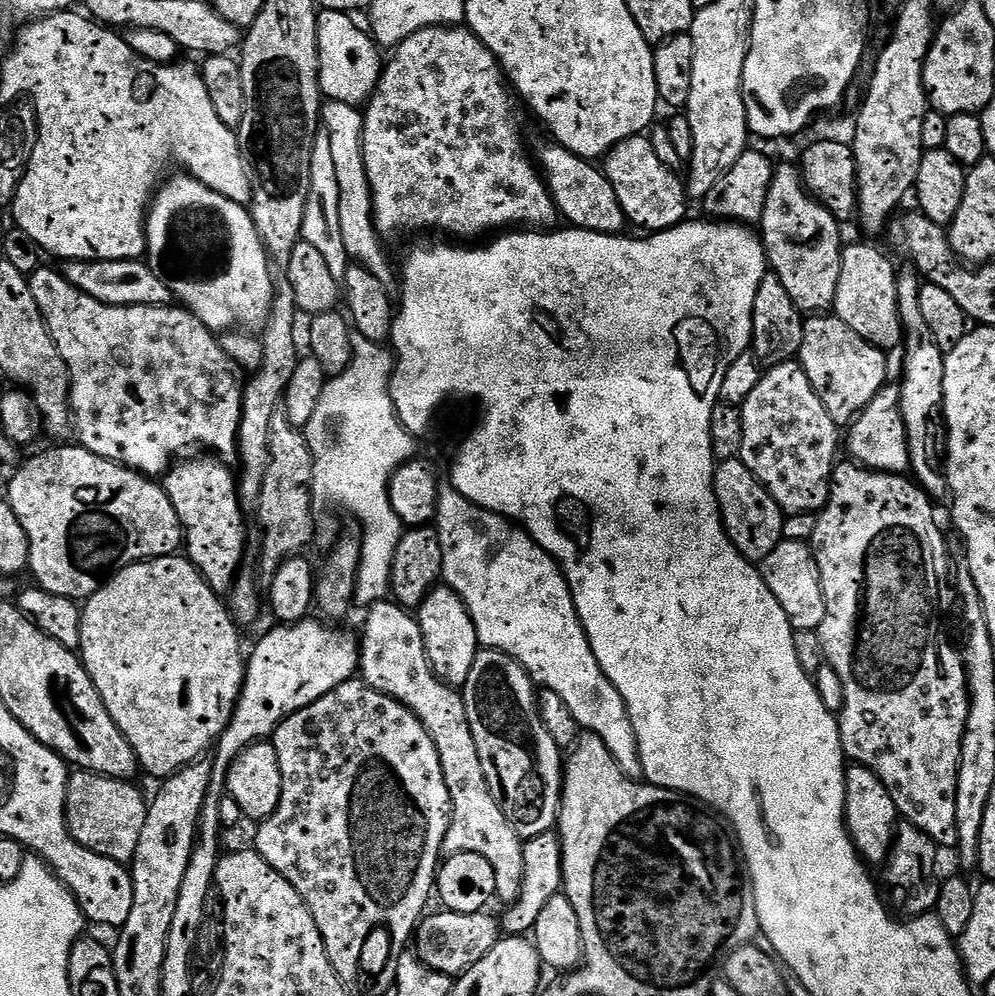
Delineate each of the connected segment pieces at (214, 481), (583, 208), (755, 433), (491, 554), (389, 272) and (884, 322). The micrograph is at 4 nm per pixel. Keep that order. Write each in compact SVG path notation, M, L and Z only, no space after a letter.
M208 454L197 456L200 456L197 460L184 458L173 463L163 477L162 487L178 514L178 522L184 527L187 560L217 594L228 594L242 571L240 563L244 560L246 532L240 510L242 501L237 481L233 473L232 476L228 473L229 465Z
M548 142L540 152L538 164L542 169L544 183L547 184L552 201L556 203L556 211L574 228L585 228L591 232L601 232L607 236L623 233L626 219L618 196L614 194L614 186L593 161L584 160L561 144Z
M795 359L784 360L781 364L771 365L761 375L758 386L750 398L746 398L740 408L742 414L742 450L738 459L762 482L764 489L778 502L788 516L803 516L819 513L828 505L828 490L832 482L832 470L838 463L836 447L841 447L842 432L826 414L822 398L814 394L806 370Z
M451 486L439 489L434 524L442 542L443 583L462 598L481 645L512 656L528 672L533 684L554 690L554 694L566 702L566 707L570 709L570 714L574 714L581 729L594 733L606 744L606 750L610 750L616 765L631 780L640 780L644 771L630 714L622 694L618 694L610 678L606 678L602 666L598 666L598 658L594 658L594 650L590 650L590 642L580 619L576 617L572 592L568 589L559 564L539 548L523 528L511 520L505 520L497 512L472 504Z
M327 99L321 105L321 125L330 136L331 153L338 183L338 218L341 223L342 242L351 261L361 263L378 278L394 304L399 303L401 287L399 277L394 274L392 264L382 248L382 238L376 230L373 218L372 191L366 177L365 158L361 152L361 138L364 133L363 113L353 104Z
M848 244L842 258L842 274L838 282L838 294L834 305L835 315L840 317L854 334L866 338L876 348L899 349L904 339L904 327L900 324L898 298L896 297L897 265L892 265L882 253L868 244Z

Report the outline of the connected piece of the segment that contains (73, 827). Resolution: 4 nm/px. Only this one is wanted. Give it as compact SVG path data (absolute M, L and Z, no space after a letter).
M76 770L68 778L68 801L64 807L64 815L68 817L68 832L76 843L86 850L94 850L94 854L102 854L102 858L110 858L114 862L127 865L134 858L134 850L138 850L138 838L142 835L142 822L146 822L148 806L135 783L126 780L115 780L109 776L99 776L96 772Z

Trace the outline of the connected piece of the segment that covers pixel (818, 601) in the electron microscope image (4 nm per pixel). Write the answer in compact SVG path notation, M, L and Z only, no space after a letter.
M781 540L759 565L760 577L770 586L770 594L778 598L778 606L786 610L786 618L790 618L793 629L817 631L826 618L826 598L822 594L822 582L818 574L818 562L811 547L803 540Z

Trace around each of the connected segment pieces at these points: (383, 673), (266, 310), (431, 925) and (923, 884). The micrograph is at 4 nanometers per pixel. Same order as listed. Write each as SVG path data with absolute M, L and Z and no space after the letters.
M385 598L371 605L367 609L368 617L364 620L364 640L359 641L360 645L360 667L359 675L365 684L370 685L374 690L378 690L382 694L386 694L390 698L394 698L399 704L409 709L422 722L422 726L426 728L430 734L430 738L434 742L434 746L438 748L438 758L442 766L442 774L446 778L446 790L450 790L450 802L452 803L452 821L446 830L446 838L444 839L444 852L448 856L453 856L459 852L469 852L470 854L478 854L482 858L486 858L486 862L490 862L490 866L494 866L494 874L496 875L496 894L495 899L501 900L501 905L507 906L516 903L518 894L524 885L524 844L522 837L514 830L514 826L510 826L510 822L506 818L506 814L502 814L502 810L498 806L498 802L494 802L494 794L490 794L490 786L486 786L486 774L482 774L482 758L478 758L478 746L474 746L474 734L470 734L470 718L466 718L466 706L464 705L463 695L457 689L446 686L434 674L434 670L430 666L430 662L426 658L426 646L422 638L422 630L420 629L419 619L409 609L400 607L399 604L391 599Z
M176 174L176 176L165 187L164 185L155 193L154 199L149 207L146 217L146 263L150 270L154 270L154 274L166 282L166 286L172 291L173 297L183 307L187 308L192 315L196 316L202 323L211 328L213 332L219 334L221 332L231 332L233 330L252 330L257 326L263 325L267 321L268 315L272 312L272 270L270 267L270 257L264 248L264 243L260 240L258 230L252 221L251 211L245 205L234 202L230 198L226 198L222 194L218 194L214 190L210 190L210 186L206 186L202 182L198 182L192 176L187 174Z
M439 910L421 919L414 933L414 954L431 972L441 972L453 978L459 977L471 964L482 962L490 954L497 940L501 939L502 928L487 911L449 912Z
M907 822L897 827L883 869L882 899L889 912L900 918L911 918L927 916L935 909L941 886L941 881L936 880L936 852L938 853L938 845L922 830Z

